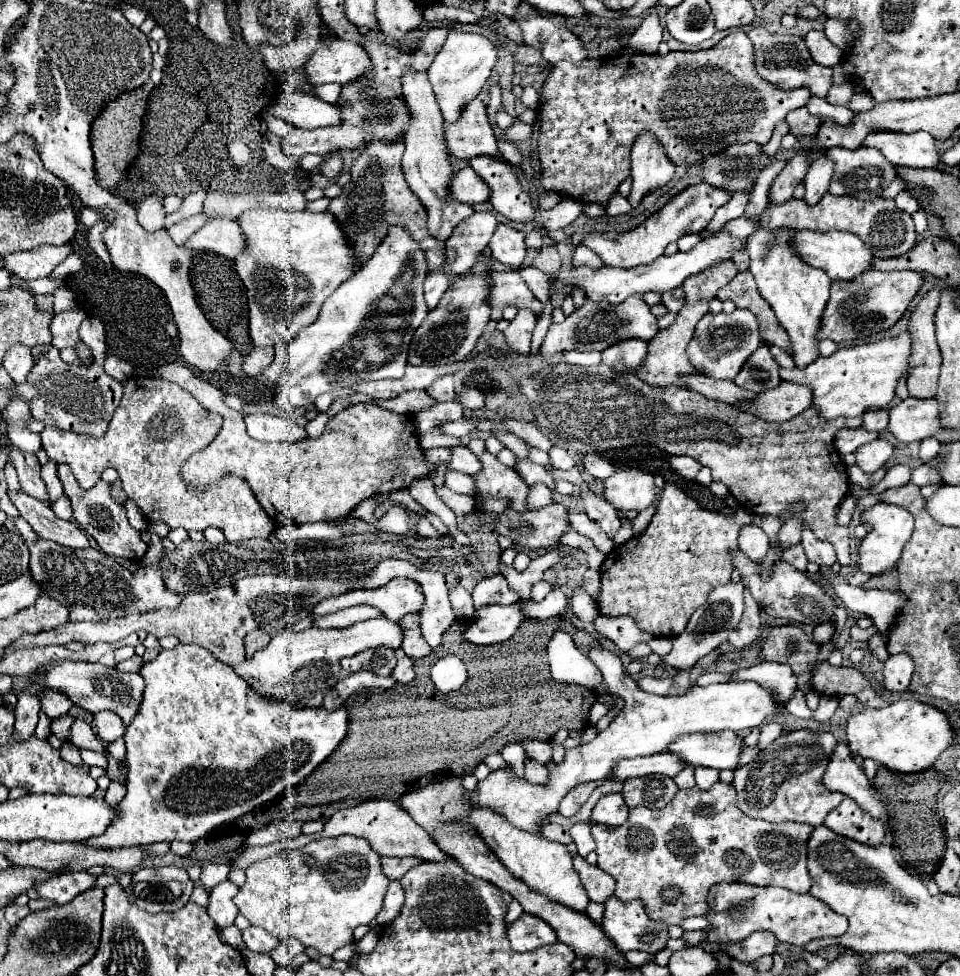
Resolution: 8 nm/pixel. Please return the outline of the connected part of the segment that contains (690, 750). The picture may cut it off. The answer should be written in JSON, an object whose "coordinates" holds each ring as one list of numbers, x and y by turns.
{"coordinates":[[721,731,683,735,669,745,669,751,677,753,687,765,703,765,723,771,737,769,743,747,743,737,733,731]]}

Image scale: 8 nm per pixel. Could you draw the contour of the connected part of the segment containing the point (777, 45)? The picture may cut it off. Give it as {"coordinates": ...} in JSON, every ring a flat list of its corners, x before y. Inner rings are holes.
{"coordinates":[[751,29,751,31,747,31,747,35,753,41,755,65,757,65,757,71,763,79,777,85,779,89,807,87,811,91,811,95,817,95,817,97,827,95,827,91,831,87,831,67,823,67,813,61,803,37,769,33,765,29]]}

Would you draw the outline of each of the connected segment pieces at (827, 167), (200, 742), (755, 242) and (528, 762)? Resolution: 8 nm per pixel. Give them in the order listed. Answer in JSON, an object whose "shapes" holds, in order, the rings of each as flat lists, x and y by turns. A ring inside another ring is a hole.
{"shapes":[[[821,155,811,163,811,169,805,177,805,201,807,205,815,205,823,193,829,189,829,181,833,179,833,161]],[[177,645,171,651,163,649,155,661,143,665,141,675,145,677,143,703,139,707,137,717,131,721,131,725,127,727,125,737,123,737,125,743,127,743,127,769,129,769,129,773,127,773,127,795,119,803,119,817,109,825,109,829,103,835,85,841,91,847,115,849,115,847,151,845,151,843,159,843,159,841,187,841,187,843,195,843,195,841,207,837,213,829,217,829,217,827,221,827,225,823,237,821,239,817,247,815,255,807,265,805,267,801,275,799,277,795,281,795,289,787,299,785,319,763,323,763,333,753,333,749,341,743,341,739,345,737,345,731,347,731,347,711,345,711,345,707,329,713,323,707,297,709,297,707,291,707,287,703,265,699,265,697,257,695,239,675,235,675,235,671,229,665,217,661,213,657,213,653,209,653,207,649,203,649,199,645]],[[759,227,747,239,747,251,751,257,749,271,755,277,759,293,773,307,779,323,787,329,787,333,791,337,795,365,797,367,809,365,813,359,817,359,815,331,819,327,823,307,829,299,831,279,825,277,823,269,803,263,801,255,791,245,791,229,789,227,777,227,777,229]],[[527,757,527,759,525,759,525,777,527,777,531,783,537,783,537,779,539,779,539,783,541,783,541,781,547,781,547,779,545,779,545,777,547,777,547,767,545,767,543,763]]]}

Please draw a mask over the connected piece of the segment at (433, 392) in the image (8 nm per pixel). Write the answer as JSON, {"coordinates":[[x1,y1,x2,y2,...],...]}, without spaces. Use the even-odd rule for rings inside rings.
{"coordinates":[[447,375,436,380,429,389,427,389,427,395,433,399,433,401,453,401,455,399,455,387,453,387,453,380,451,375]]}

